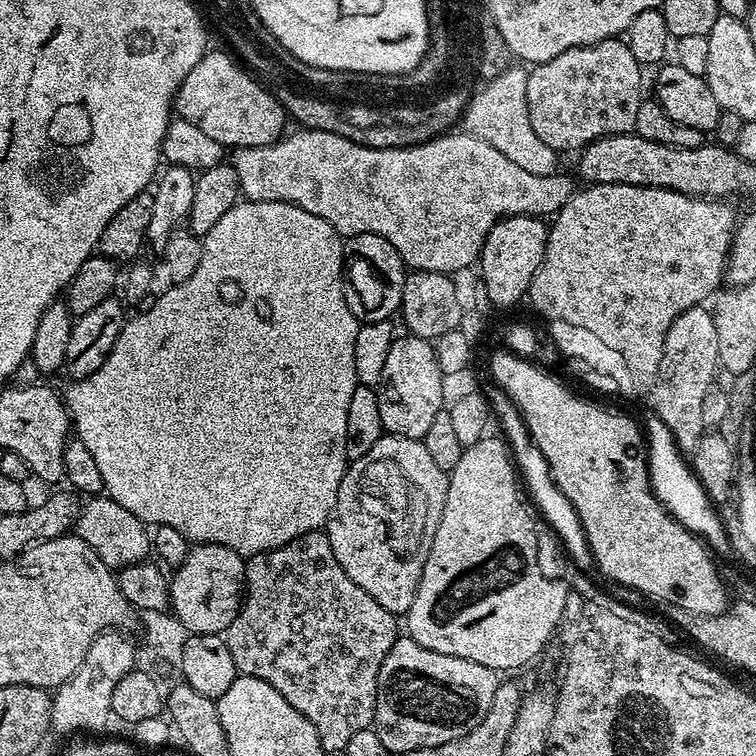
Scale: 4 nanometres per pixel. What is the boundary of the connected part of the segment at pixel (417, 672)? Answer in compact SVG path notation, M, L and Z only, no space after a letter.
M404 634L390 646L390 654L380 667L378 690L376 691L376 719L374 731L382 738L382 746L394 754L407 754L410 750L422 750L430 746L442 746L442 742L454 742L462 734L470 734L490 710L498 683L498 672L495 668L478 666L470 658L454 658L450 654L438 654L418 646L412 637Z

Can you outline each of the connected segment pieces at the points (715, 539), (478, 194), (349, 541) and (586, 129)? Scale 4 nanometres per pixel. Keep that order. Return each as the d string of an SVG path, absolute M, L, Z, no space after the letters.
M649 415L647 422L644 422L644 433L646 437L646 451L648 453L648 476L652 486L652 492L659 498L659 502L681 525L693 535L703 538L707 547L717 556L730 556L733 551L729 546L729 538L725 532L723 519L719 511L709 500L704 488L691 469L691 465L683 456L683 453L676 445L676 440L672 436L672 431L656 415Z
M301 127L296 132L289 131L287 135L276 141L274 144L266 146L254 146L253 148L237 148L231 153L230 163L236 168L240 179L239 195L245 200L257 200L258 202L286 202L287 204L297 204L302 210L330 222L334 230L339 232L341 237L357 236L363 232L378 234L386 238L398 250L398 254L404 259L405 265L409 269L418 272L442 272L445 274L457 274L463 268L468 268L477 263L480 258L480 251L490 234L490 230L499 220L505 216L539 216L548 218L560 212L562 206L577 191L577 183L562 172L555 172L550 175L530 174L527 170L522 170L517 163L506 158L505 154L490 146L489 142L472 135L467 130L452 130L445 135L437 136L422 144L410 145L404 148L376 149L364 146L358 142L351 141L350 138L339 136L336 133L326 133L325 130L314 130Z
M383 435L362 458L351 461L344 471L342 482L338 486L336 505L328 518L326 531L330 538L330 550L338 558L338 566L378 602L386 606L393 614L407 614L414 602L438 522L448 493L449 473L441 470L430 453L426 451L423 440L411 440L401 436Z
M620 38L571 48L550 62L535 65L526 82L526 106L535 133L557 154L571 148L583 150L604 136L629 135L635 129L642 99L640 72L642 65Z

